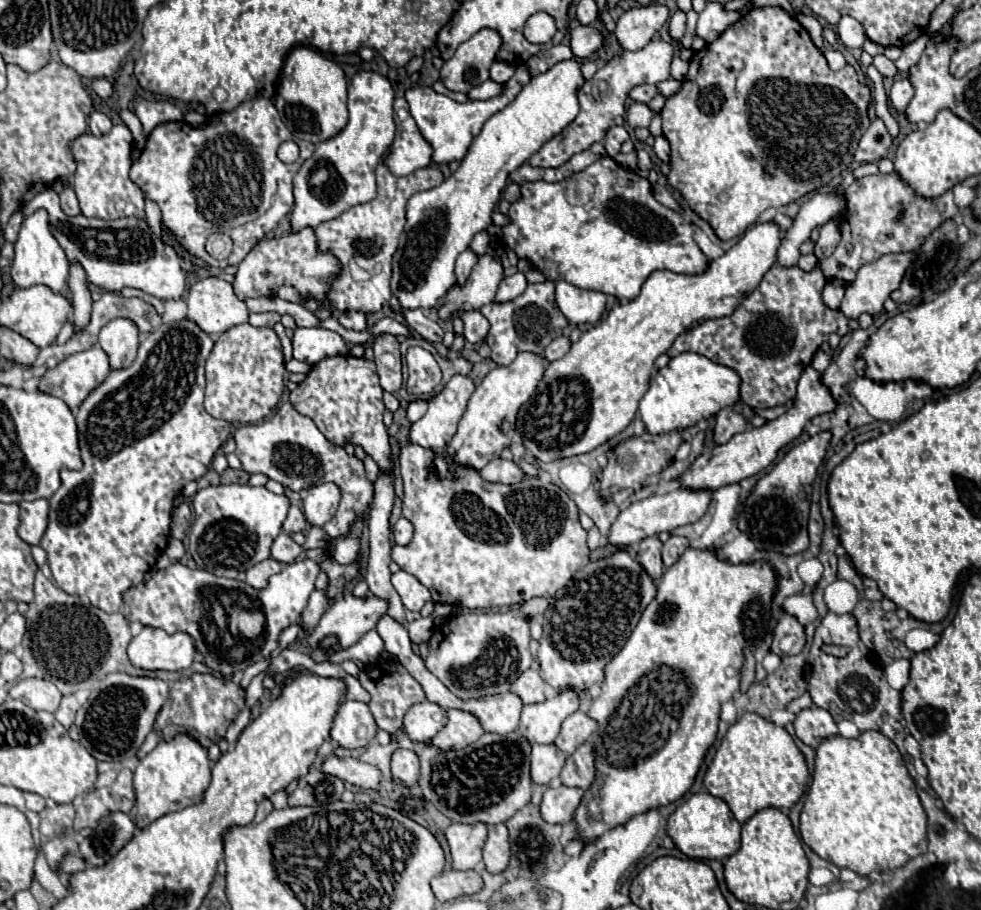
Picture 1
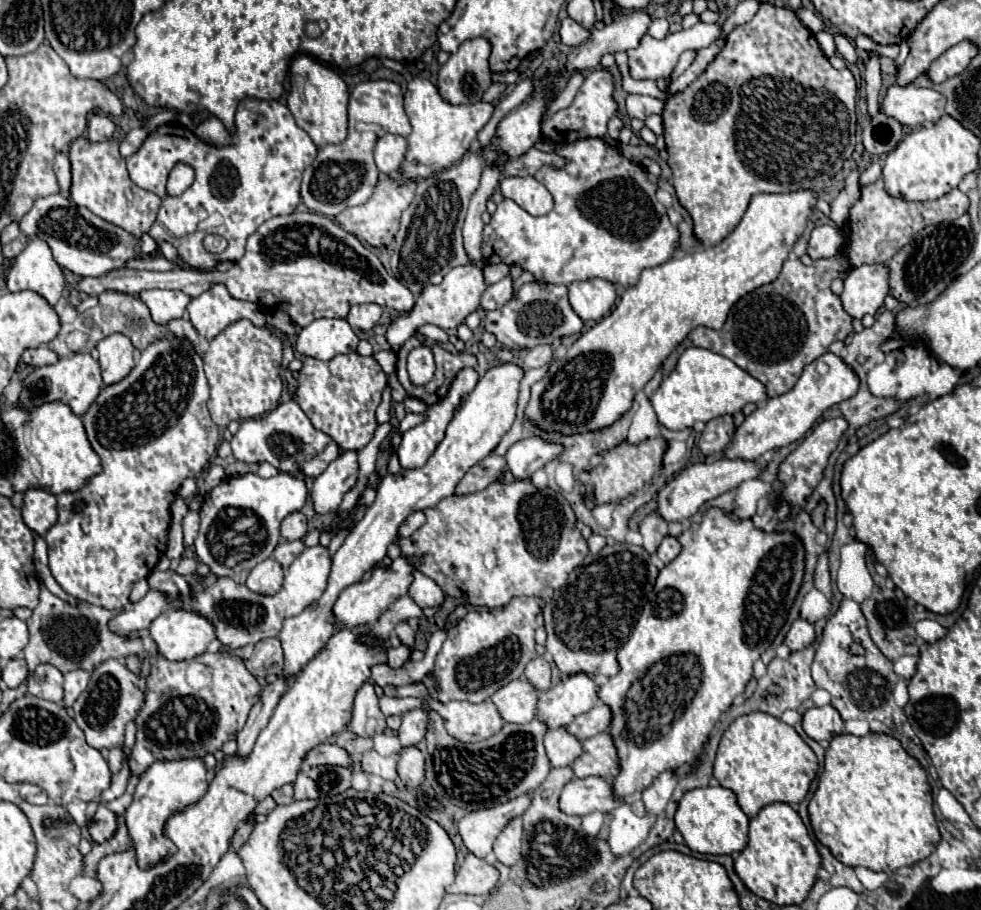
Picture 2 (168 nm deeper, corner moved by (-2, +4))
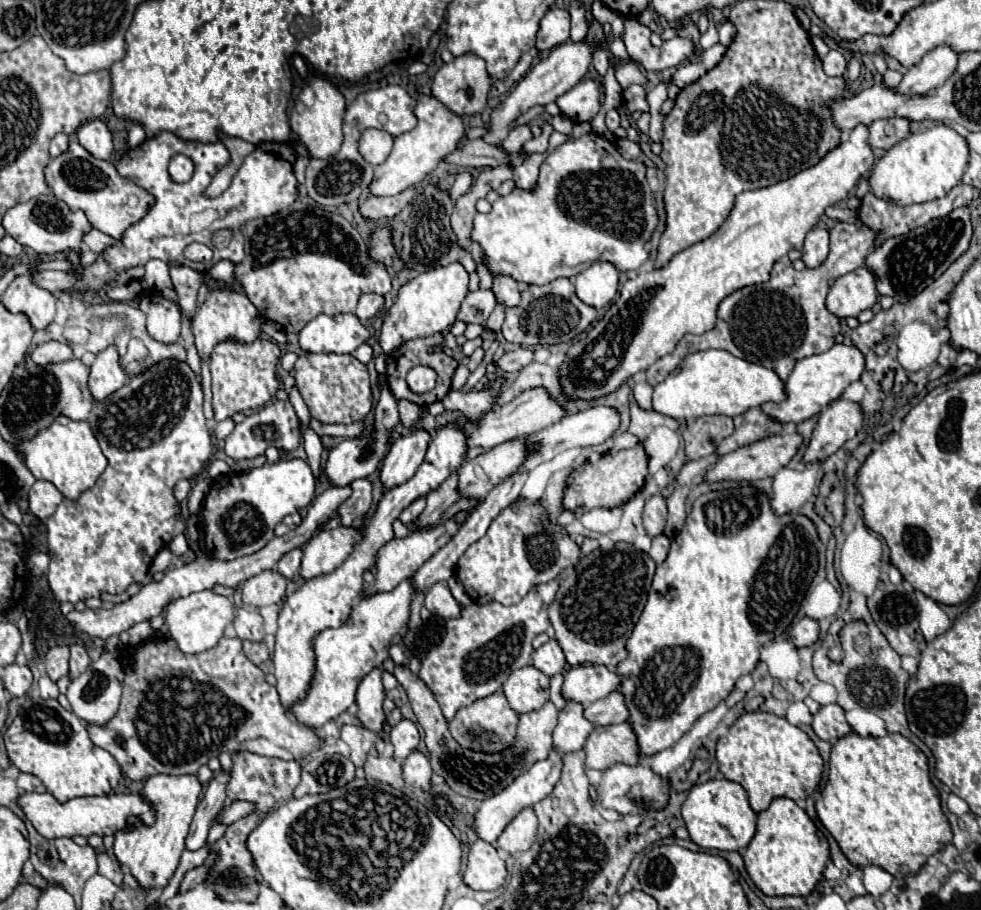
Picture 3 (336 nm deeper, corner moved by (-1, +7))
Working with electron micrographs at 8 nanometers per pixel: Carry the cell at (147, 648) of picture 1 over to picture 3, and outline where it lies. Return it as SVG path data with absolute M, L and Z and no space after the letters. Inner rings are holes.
M211 590L193 592L185 598L177 598L173 604L169 604L167 618L165 618L165 624L169 626L167 636L177 642L181 652L187 652L187 654L205 652L209 648L217 646L217 642L223 636L223 630L233 622L233 616L235 616L235 604L227 596L219 596Z

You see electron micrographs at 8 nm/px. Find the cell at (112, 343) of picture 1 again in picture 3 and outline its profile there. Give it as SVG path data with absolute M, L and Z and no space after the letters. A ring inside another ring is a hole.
M115 346L99 352L89 374L89 392L95 400L105 400L115 390L127 384L127 374L119 368L119 354Z

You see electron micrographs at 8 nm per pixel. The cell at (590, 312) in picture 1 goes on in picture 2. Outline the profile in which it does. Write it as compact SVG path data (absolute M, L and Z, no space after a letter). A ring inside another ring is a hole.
M604 279L580 281L568 285L568 301L582 321L604 319L616 301L616 289Z

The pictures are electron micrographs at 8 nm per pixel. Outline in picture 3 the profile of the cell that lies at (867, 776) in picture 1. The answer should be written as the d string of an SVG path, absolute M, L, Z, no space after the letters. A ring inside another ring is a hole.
M855 732L843 736L831 750L831 760L829 760L829 780L821 792L821 798L815 802L815 808L817 808L817 814L819 814L819 820L823 822L823 826L831 832L831 836L839 842L839 846L843 848L843 854L851 860L851 864L855 866L879 866L883 870L887 870L889 874L897 876L897 874L903 874L903 876L913 876L921 870L921 866L927 862L927 858L935 852L939 852L945 844L951 842L953 838L953 832L951 832L951 826L949 826L949 820L947 816L943 814L941 810L941 798L939 798L939 790L931 784L931 778L929 778L929 766L927 766L927 756L911 742L907 740L905 736L901 734L887 734L885 738L863 738Z

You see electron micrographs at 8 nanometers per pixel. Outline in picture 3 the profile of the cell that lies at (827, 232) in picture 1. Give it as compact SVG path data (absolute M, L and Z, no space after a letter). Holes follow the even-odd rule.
M813 228L805 238L801 260L805 262L807 268L817 268L825 262L827 254L829 254L829 232L825 228Z

